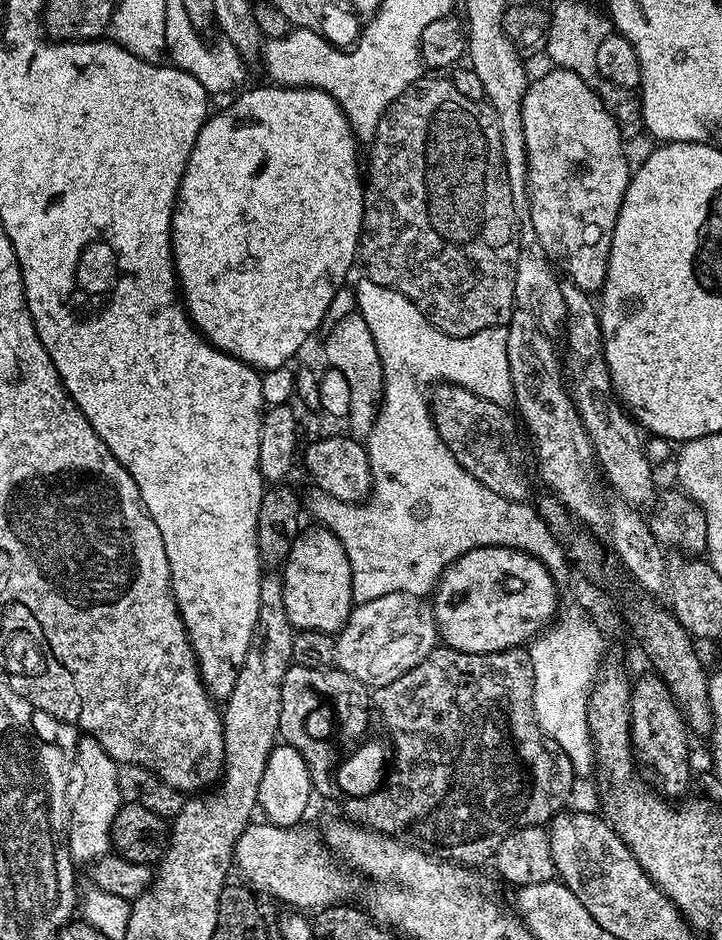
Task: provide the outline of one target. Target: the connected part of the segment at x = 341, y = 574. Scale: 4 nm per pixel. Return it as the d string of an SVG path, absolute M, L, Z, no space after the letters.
M323 526L305 527L294 538L294 546L290 546L290 554L282 569L287 617L294 629L305 632L318 630L336 634L348 621L354 607L352 599L352 571L350 558L346 558L346 550L339 538Z

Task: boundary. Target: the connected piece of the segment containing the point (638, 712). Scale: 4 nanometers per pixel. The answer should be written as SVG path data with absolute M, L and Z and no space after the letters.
M655 674L640 676L632 684L632 751L640 760L660 776L659 787L663 795L683 797L688 788L688 739L690 733L680 707L676 704L666 682Z

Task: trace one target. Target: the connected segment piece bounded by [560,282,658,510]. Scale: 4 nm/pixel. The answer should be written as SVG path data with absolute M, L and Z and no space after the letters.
M571 282L561 283L562 298L566 302L566 331L562 336L562 363L574 406L586 426L599 471L617 492L623 503L644 510L657 499L658 487L652 477L652 464L644 453L642 429L632 419L627 408L612 389L610 370L606 366L604 335L600 329L600 314L593 297Z

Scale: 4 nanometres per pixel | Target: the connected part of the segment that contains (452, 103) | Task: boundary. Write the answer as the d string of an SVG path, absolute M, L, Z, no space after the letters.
M428 74L413 84L409 84L386 114L378 122L376 137L372 140L372 157L366 160L366 179L364 180L364 227L360 229L358 260L364 263L363 275L378 282L383 288L398 290L432 323L448 336L472 336L478 330L505 327L512 317L514 306L514 282L520 257L520 225L516 219L516 207L506 178L506 166L502 158L502 138L498 130L498 118L491 104L484 100L471 100L454 90L451 79L440 74Z

